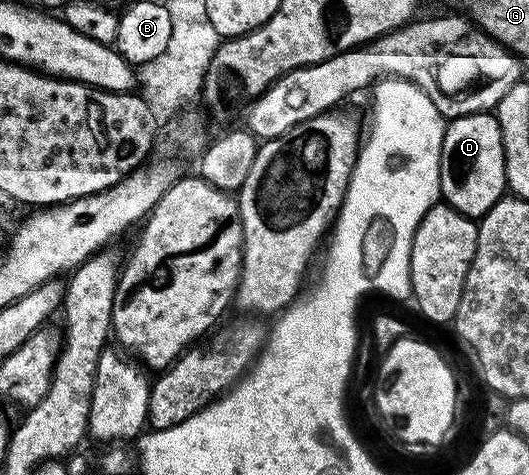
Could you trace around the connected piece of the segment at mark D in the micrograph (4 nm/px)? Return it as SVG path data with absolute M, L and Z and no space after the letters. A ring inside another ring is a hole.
M495 113L468 114L451 119L444 127L444 139L440 149L441 199L466 217L479 220L490 212L490 208L494 208L499 198L505 197L507 188L506 160L502 152L502 128L498 128Z

